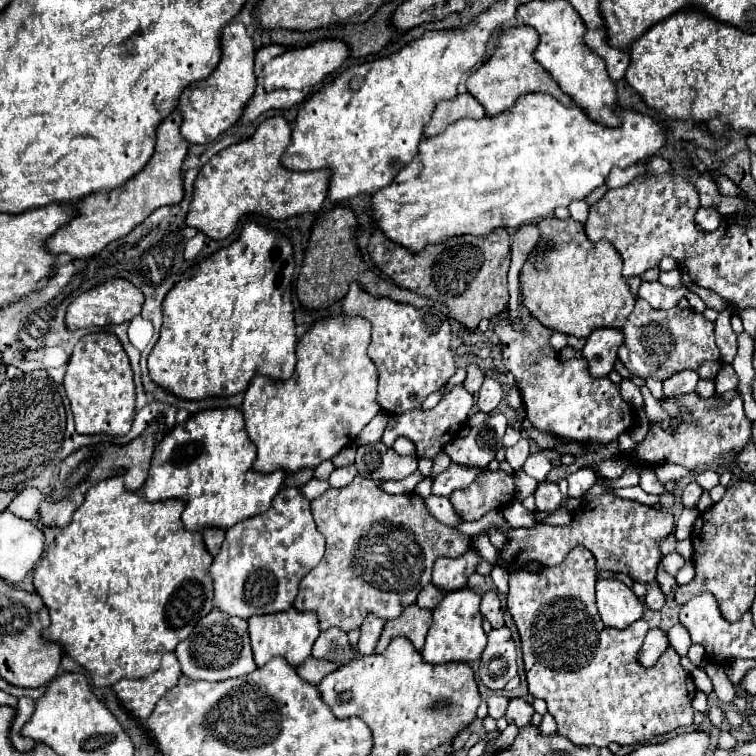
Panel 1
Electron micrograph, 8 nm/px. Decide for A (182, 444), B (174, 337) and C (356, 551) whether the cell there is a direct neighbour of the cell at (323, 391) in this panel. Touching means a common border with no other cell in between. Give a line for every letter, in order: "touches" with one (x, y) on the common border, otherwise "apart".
A: touches (255, 450)
B: touches (270, 378)
C: apart

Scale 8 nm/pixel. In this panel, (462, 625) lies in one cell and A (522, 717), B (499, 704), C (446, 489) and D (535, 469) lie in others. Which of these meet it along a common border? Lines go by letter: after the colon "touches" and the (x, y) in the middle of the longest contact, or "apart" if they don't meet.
A: apart
B: apart
C: apart
D: apart

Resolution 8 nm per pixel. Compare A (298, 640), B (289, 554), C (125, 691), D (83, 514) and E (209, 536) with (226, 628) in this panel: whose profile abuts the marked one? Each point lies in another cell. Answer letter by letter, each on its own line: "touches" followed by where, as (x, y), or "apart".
A: touches (250, 645)
B: touches (230, 614)
C: touches (178, 662)
D: touches (192, 629)
E: apart

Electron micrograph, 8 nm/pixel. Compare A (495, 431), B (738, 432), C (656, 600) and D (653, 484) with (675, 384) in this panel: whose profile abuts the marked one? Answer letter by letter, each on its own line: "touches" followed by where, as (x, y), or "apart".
A: apart
B: touches (679, 396)
C: apart
D: apart

